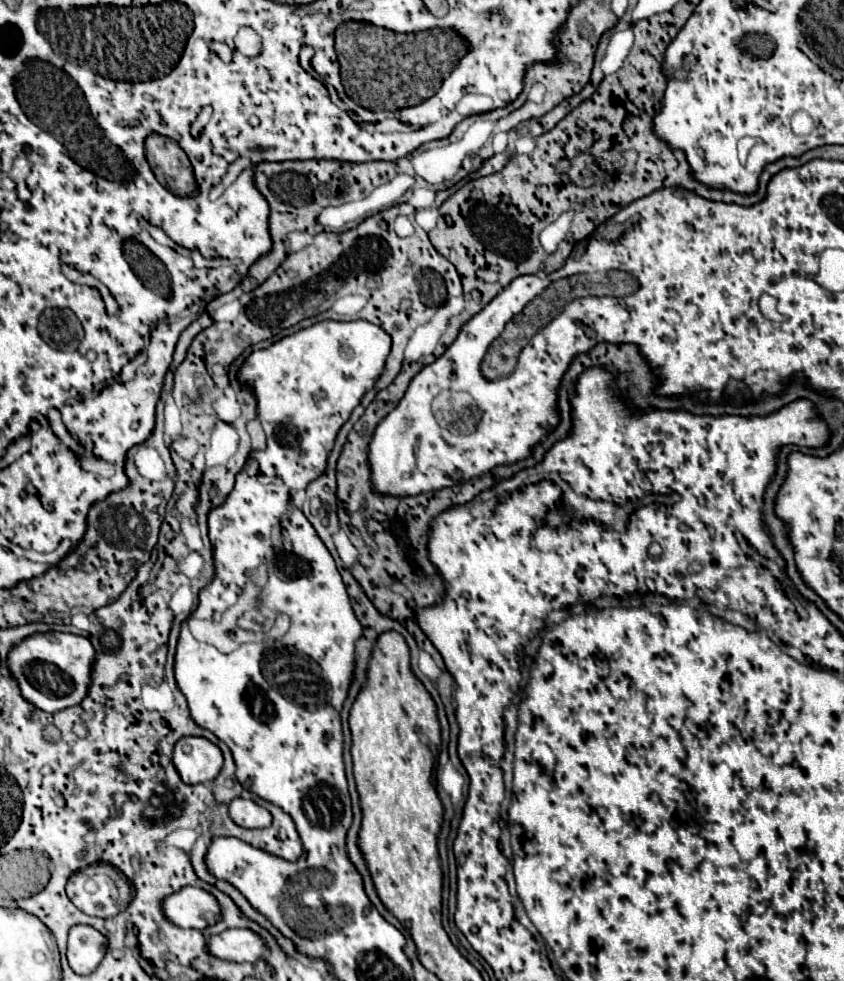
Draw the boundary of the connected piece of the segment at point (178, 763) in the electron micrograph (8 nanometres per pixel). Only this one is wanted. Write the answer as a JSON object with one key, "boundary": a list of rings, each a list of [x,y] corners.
{"boundary":[[[182,738],[174,746],[172,762],[184,784],[204,784],[222,768],[222,752],[206,738]]]}

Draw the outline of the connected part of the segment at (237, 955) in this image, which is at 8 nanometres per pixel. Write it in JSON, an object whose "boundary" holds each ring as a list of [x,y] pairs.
{"boundary":[[[224,930],[208,938],[208,954],[226,962],[256,962],[266,952],[260,936],[252,930]]]}

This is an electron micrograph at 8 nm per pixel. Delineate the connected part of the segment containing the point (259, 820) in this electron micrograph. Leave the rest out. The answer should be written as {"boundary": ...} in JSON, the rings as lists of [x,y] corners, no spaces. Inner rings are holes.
{"boundary":[[[234,798],[228,804],[228,814],[242,828],[266,828],[272,824],[272,816],[266,808],[244,798]]]}

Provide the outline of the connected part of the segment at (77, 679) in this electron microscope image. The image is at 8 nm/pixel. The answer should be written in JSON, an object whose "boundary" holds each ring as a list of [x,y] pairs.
{"boundary":[[[46,632],[32,634],[12,646],[6,658],[12,678],[20,686],[26,702],[32,702],[44,712],[58,712],[68,706],[76,706],[88,692],[90,670],[94,664],[94,648],[88,638],[64,632]]]}

